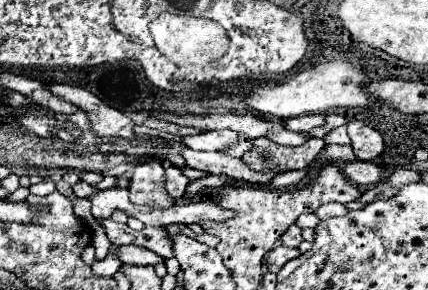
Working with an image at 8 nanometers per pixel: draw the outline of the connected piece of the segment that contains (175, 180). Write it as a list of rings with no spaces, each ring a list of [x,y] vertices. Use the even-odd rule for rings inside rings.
[[[172,165],[166,169],[166,191],[170,191],[174,199],[180,199],[184,195],[186,185],[188,185],[188,177],[182,173],[180,167]]]

